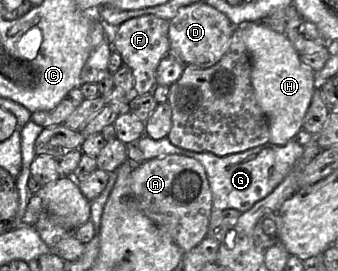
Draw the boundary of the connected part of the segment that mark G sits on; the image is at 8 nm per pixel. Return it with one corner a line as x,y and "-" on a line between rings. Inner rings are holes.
147,135
139,139
139,148
144,160
163,158
168,155
184,155
194,158
205,169
212,194
212,207
214,210
236,209
241,213
249,210
255,203
270,194
290,173
297,160
305,151
305,147
291,139
284,146
274,145
270,142
256,146
244,152
219,157
210,152
194,152
174,146
168,137
154,140

